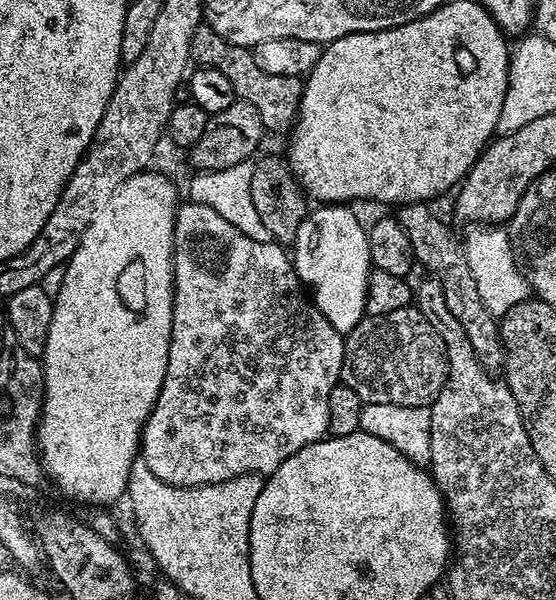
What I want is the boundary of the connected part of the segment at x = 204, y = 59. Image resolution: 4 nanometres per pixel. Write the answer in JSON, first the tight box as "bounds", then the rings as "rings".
{"bounds":[190,24,303,135],"rings":[[[200,24],[197,32],[191,37],[190,61],[196,67],[205,70],[216,70],[225,76],[225,80],[231,85],[236,99],[240,102],[253,104],[261,116],[261,124],[264,131],[286,135],[294,127],[296,118],[299,117],[299,105],[303,95],[303,78],[297,76],[273,76],[262,68],[257,68],[252,51],[246,46],[229,44],[217,32],[213,32],[210,24]]]}

